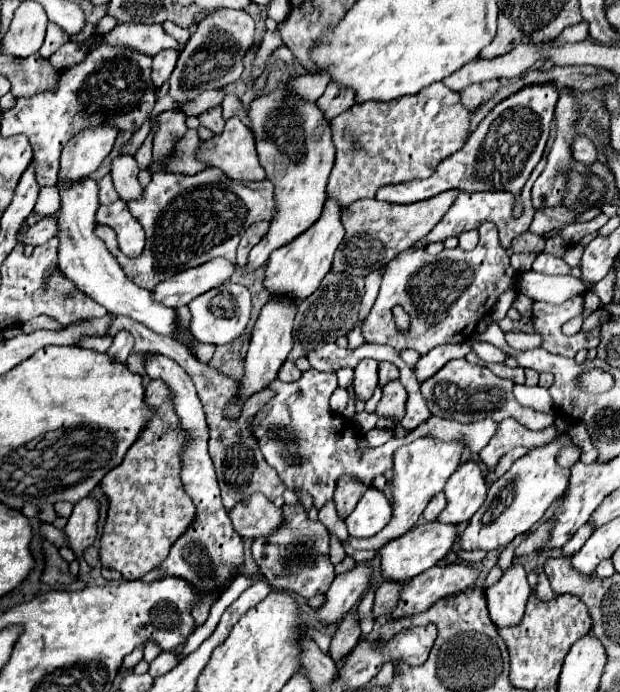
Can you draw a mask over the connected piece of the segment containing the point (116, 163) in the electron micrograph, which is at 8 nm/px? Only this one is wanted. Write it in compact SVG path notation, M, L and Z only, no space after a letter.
M116 155L110 165L110 175L122 201L132 201L142 195L142 187L138 183L138 165L132 155Z

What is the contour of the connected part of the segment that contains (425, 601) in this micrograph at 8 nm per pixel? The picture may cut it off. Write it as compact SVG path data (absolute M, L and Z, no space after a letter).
M464 561L446 567L432 567L424 571L424 575L416 575L416 579L410 579L406 585L402 585L398 605L390 611L388 619L400 619L428 611L428 607L432 607L438 599L472 587L476 579L478 571Z

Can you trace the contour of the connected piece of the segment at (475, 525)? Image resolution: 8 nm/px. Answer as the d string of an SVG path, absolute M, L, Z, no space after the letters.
M568 435L558 441L552 441L544 447L532 449L528 455L520 457L490 489L484 505L470 519L468 527L458 535L458 545L464 551L484 549L492 551L506 547L516 535L530 531L546 513L546 509L556 503L568 487L570 469L564 469L556 463L556 453L568 445Z

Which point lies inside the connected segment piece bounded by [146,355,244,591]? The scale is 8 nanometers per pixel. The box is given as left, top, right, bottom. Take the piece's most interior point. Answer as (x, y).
(205, 554)

